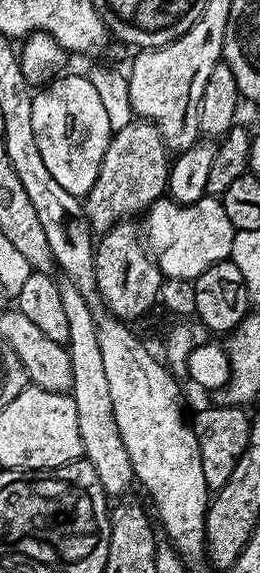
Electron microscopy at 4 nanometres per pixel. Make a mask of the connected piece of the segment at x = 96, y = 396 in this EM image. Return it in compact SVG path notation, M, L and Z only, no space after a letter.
M70 281L59 283L61 309L69 321L69 341L65 344L71 357L72 381L69 392L77 405L77 425L81 429L83 455L93 465L97 477L108 497L123 497L135 479L129 453L121 445L117 421L113 421L113 401L109 397L109 381L105 378L105 365L101 362L101 347L97 345L95 322L83 294Z

